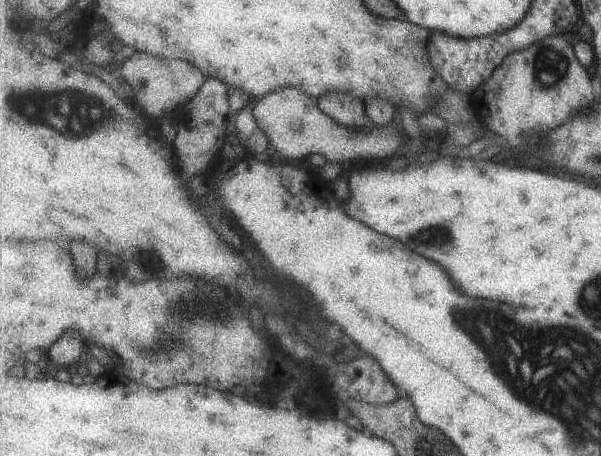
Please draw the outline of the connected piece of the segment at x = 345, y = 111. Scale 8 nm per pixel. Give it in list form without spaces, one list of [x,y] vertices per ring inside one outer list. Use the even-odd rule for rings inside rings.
[[[329,93],[329,97],[321,97],[321,101],[317,101],[318,106],[327,114],[330,115],[335,121],[340,122],[342,125],[354,129],[361,129],[368,124],[365,103],[359,99],[353,99],[349,95],[343,93]]]

